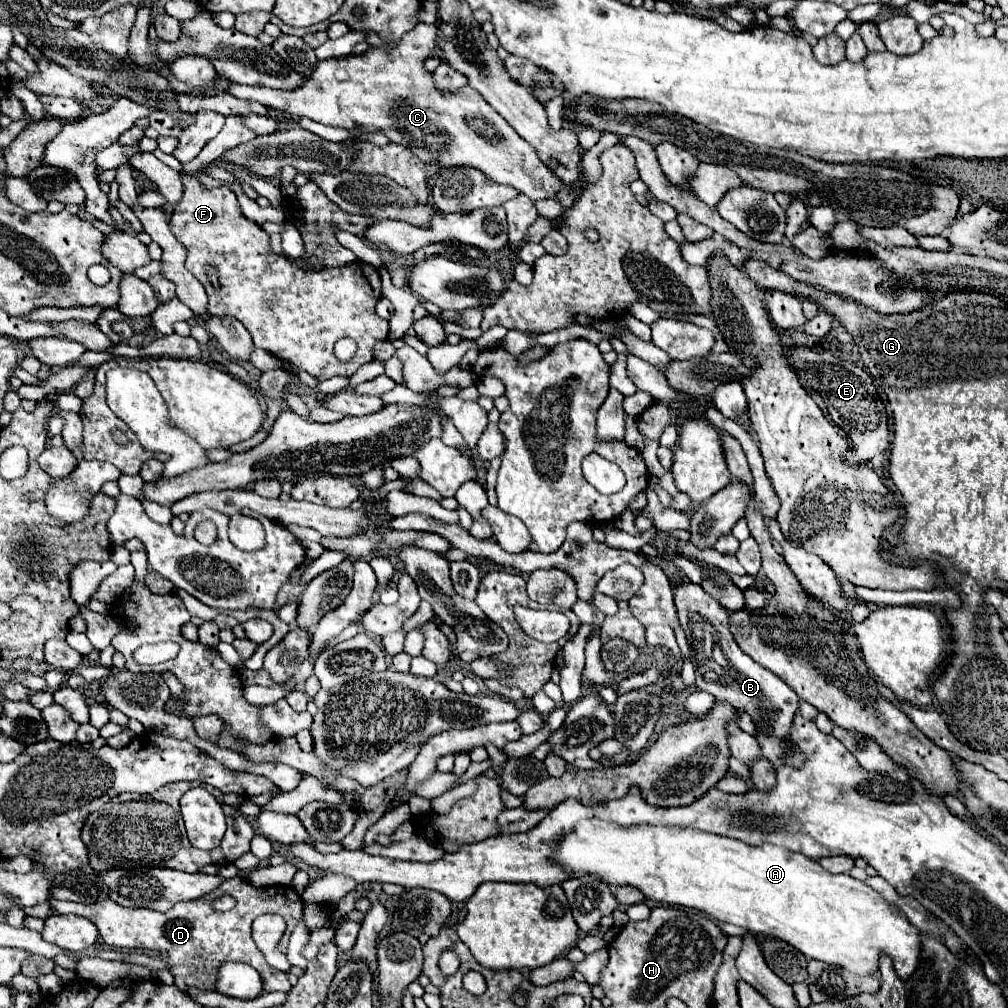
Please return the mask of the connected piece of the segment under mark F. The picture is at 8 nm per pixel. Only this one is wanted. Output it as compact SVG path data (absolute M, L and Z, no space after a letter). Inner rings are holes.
M187 177L183 199L175 207L175 213L171 217L171 231L187 249L185 267L201 281L209 295L209 311L213 315L231 315L239 319L251 333L255 347L293 363L297 369L307 371L315 379L325 381L335 375L351 377L363 363L369 363L373 359L373 345L377 341L387 339L389 323L375 313L375 303L381 297L381 277L375 267L361 261L353 261L345 267L311 269L301 267L285 255L277 255L269 245L269 235L259 225L241 215L239 201L231 189L219 187L205 191L195 179ZM207 265L213 265L217 269L219 289L215 289L205 277ZM343 337L351 337L359 345L357 355L351 363L341 363L333 355L333 345Z

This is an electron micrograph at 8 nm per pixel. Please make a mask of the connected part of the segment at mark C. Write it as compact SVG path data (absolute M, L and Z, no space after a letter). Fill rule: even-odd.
M419 23L397 41L397 47L371 47L363 55L318 62L315 79L307 79L293 91L233 83L227 93L239 99L259 101L265 107L283 111L291 117L309 117L323 125L347 131L383 131L389 141L401 143L423 163L475 167L491 181L511 185L523 195L529 195L531 201L555 197L565 185L535 157L533 147L521 139L473 87L467 85L459 89L457 95L435 87L433 73L427 71L423 63L433 55L437 35L437 25Z

